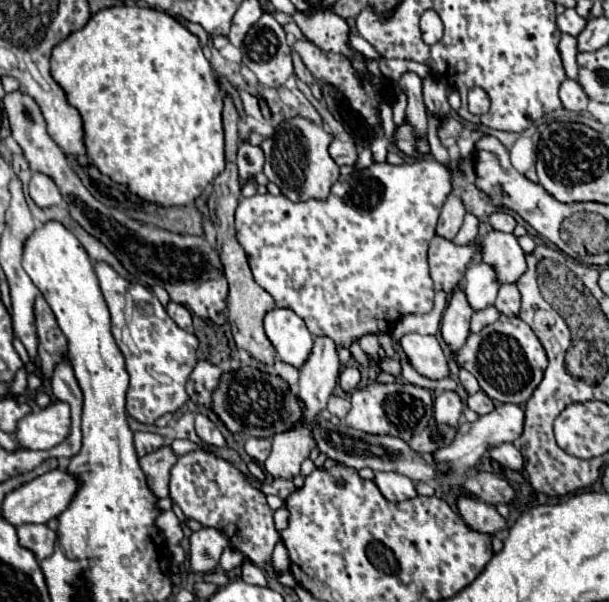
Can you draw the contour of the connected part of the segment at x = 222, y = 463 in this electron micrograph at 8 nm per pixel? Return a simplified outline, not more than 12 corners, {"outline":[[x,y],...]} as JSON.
{"outline":[[180,456],[170,498],[270,570],[266,494],[232,462]]}

